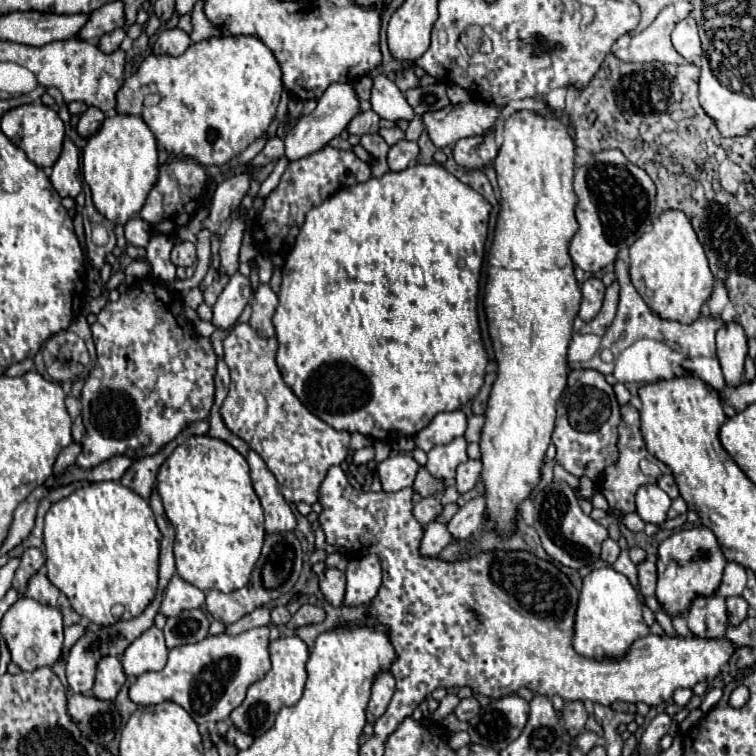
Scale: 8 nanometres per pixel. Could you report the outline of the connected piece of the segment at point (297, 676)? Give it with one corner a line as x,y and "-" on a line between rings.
279,636
277,640
269,642
269,654
271,654
271,670
265,674
263,680
257,680
255,684
249,686
247,698
243,700
243,704
231,712
233,724
241,732
251,734
253,738
263,736
275,724
275,716
283,706
293,706
299,702
307,680
305,664
309,660
309,648
301,638

